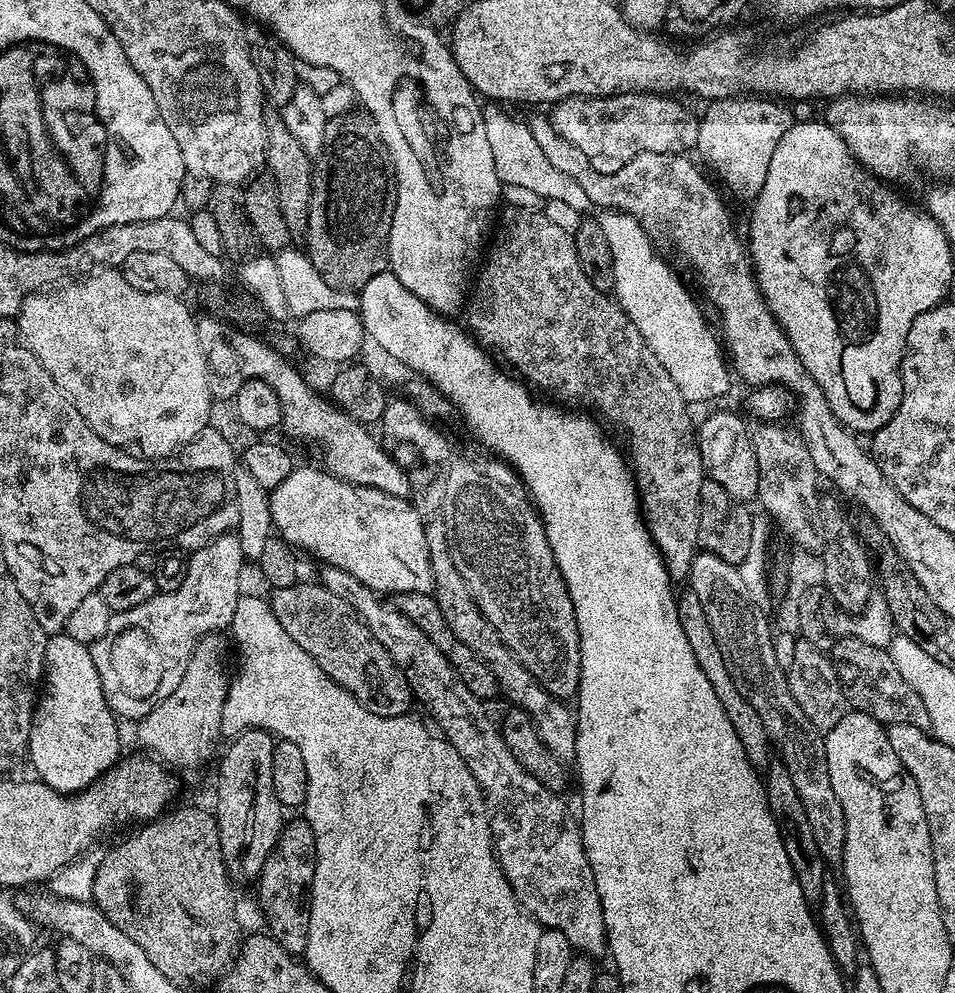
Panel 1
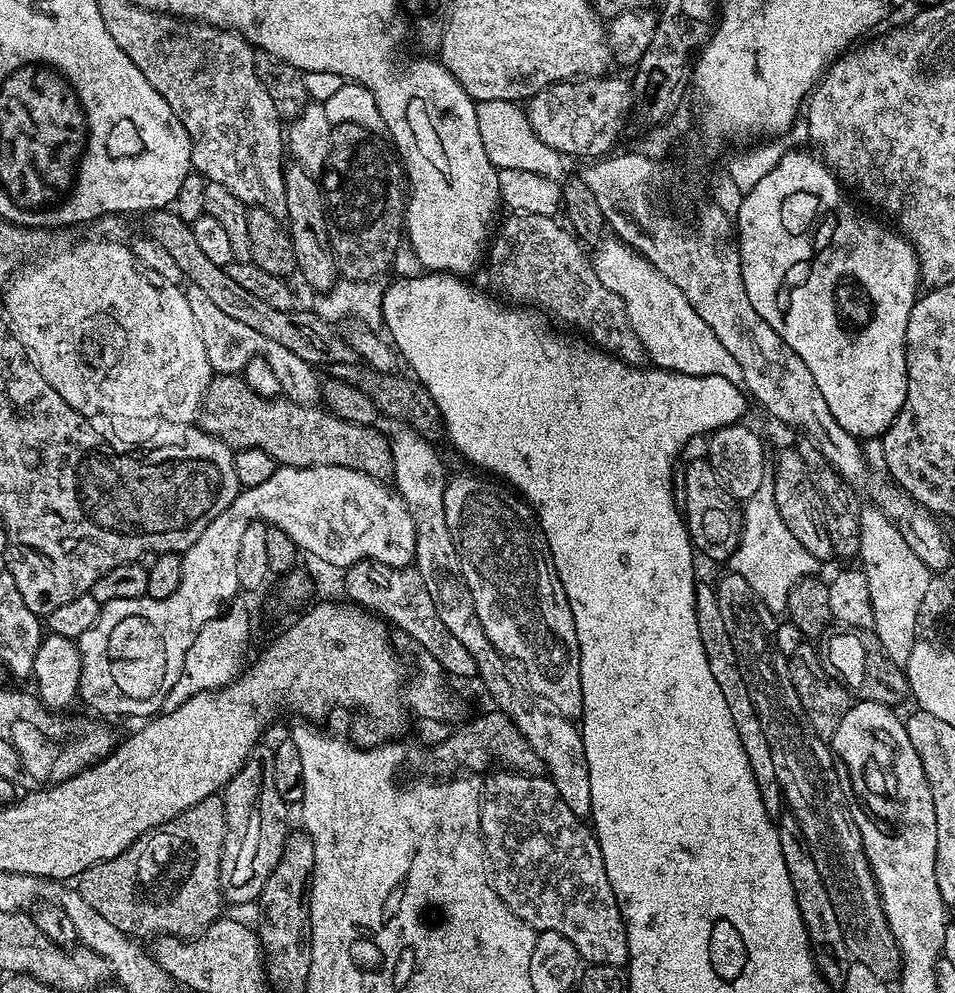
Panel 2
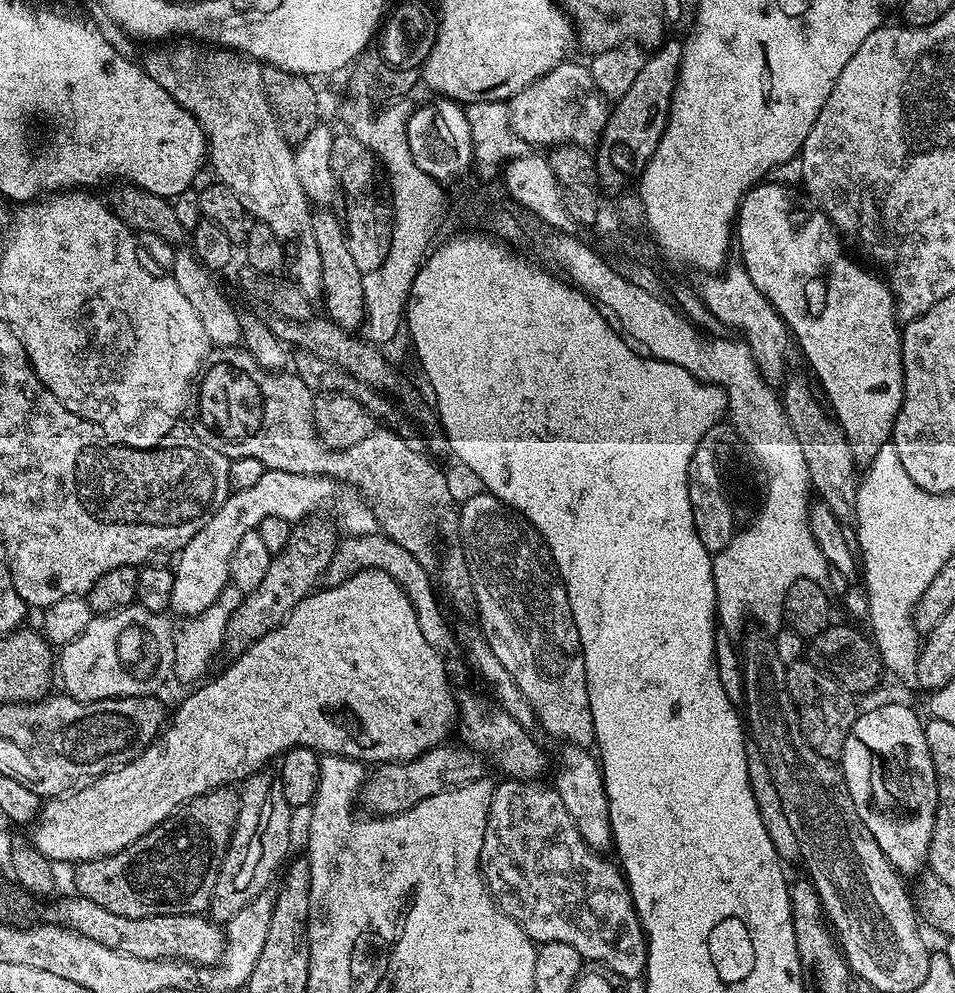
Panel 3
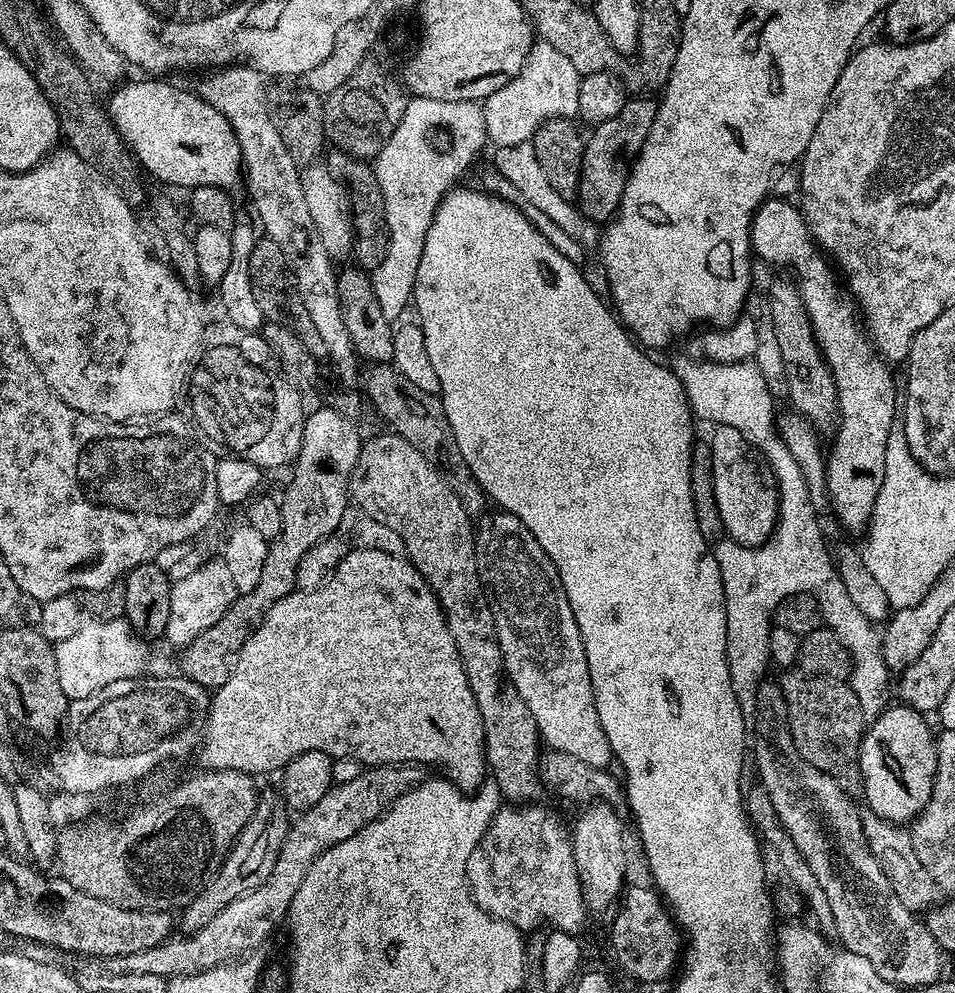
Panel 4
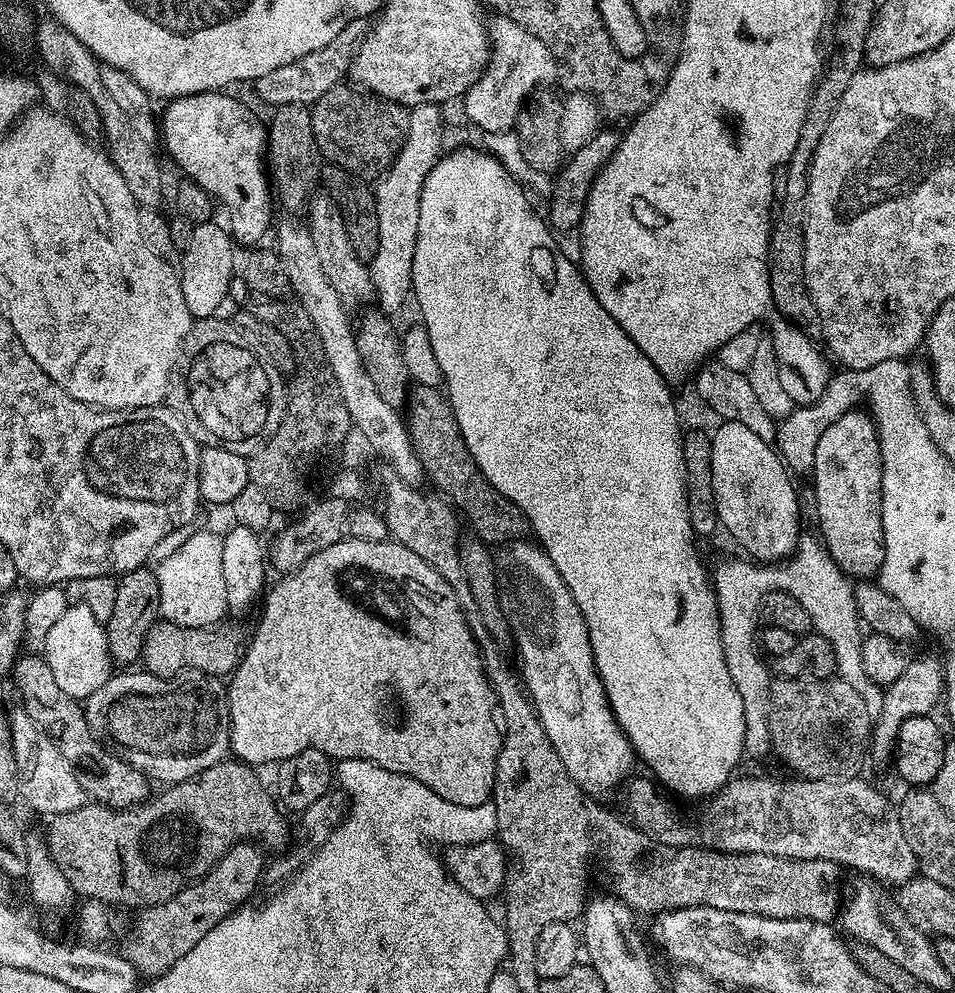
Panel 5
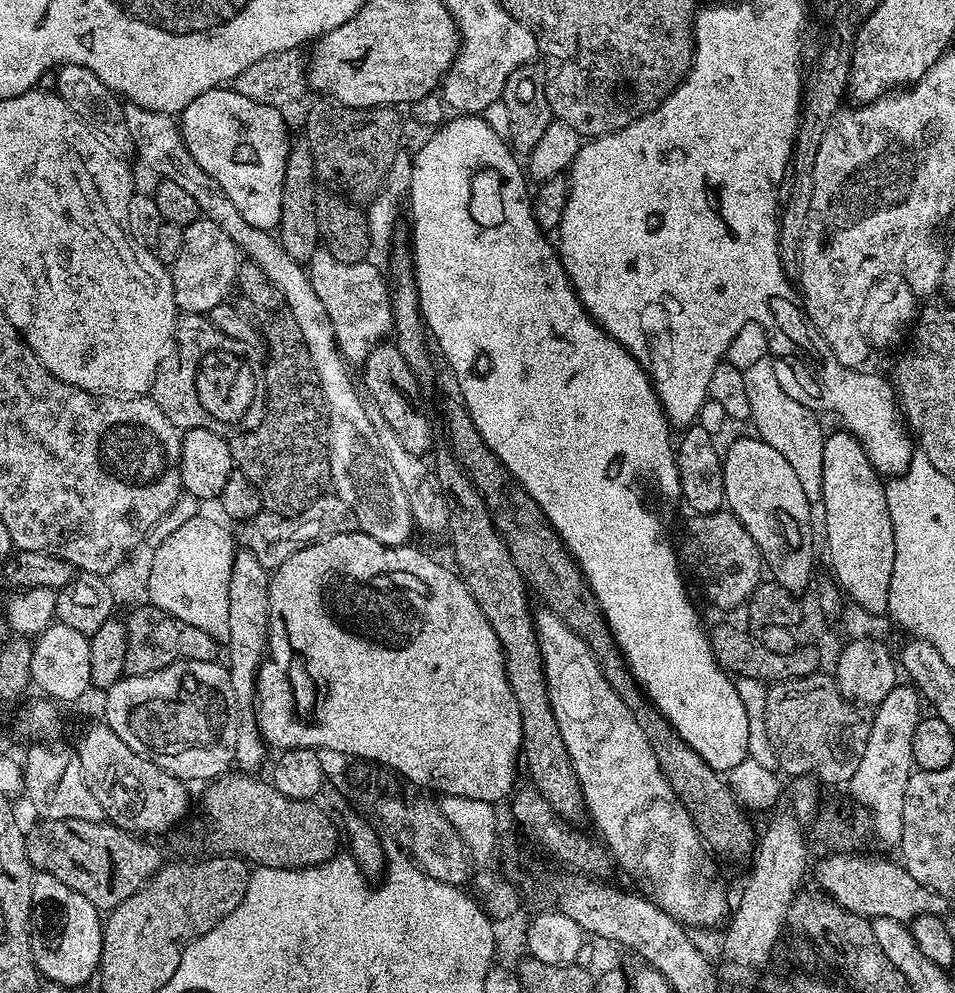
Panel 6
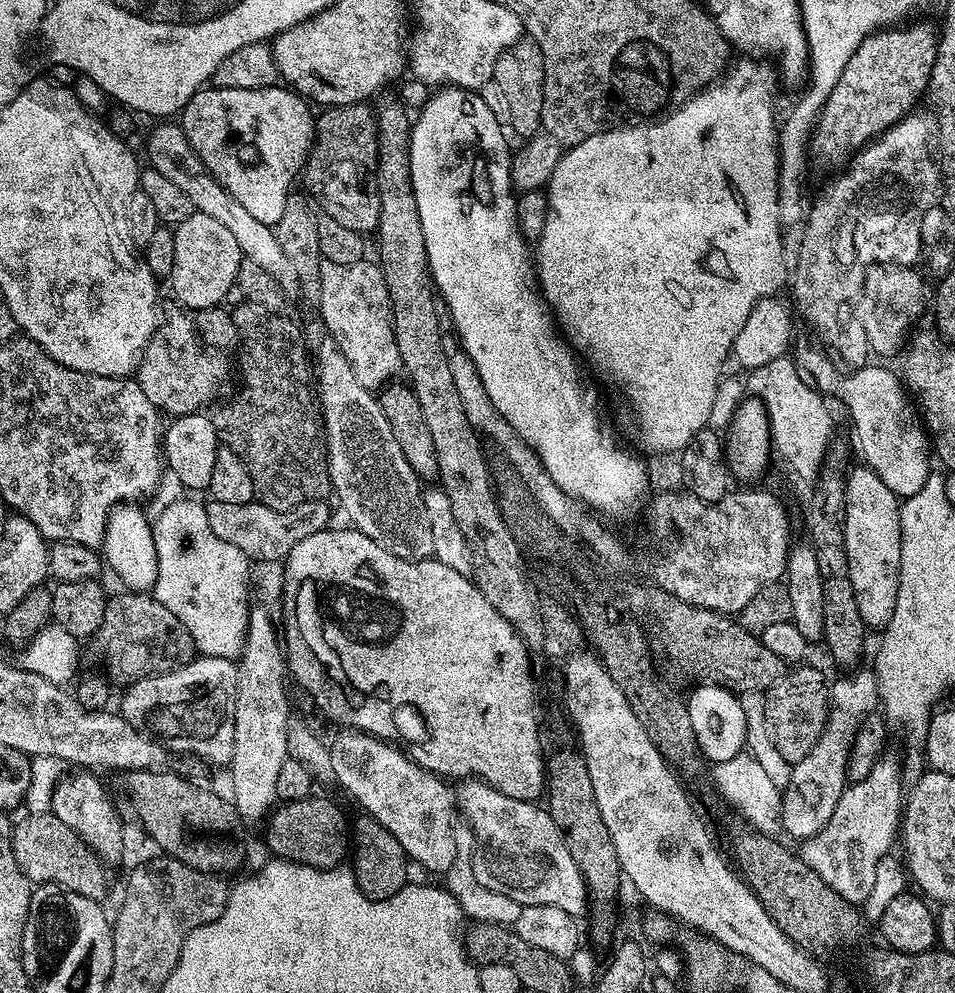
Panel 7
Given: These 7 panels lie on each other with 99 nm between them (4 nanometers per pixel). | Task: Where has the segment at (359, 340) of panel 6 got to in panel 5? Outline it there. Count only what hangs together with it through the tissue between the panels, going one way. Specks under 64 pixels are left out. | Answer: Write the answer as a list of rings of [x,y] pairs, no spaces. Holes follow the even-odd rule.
[[[327,194],[313,195],[312,203],[306,209],[306,223],[314,238],[318,262],[322,264],[322,274],[330,278],[330,286],[334,286],[340,301],[349,309],[356,308],[355,310],[371,305],[376,295],[372,285],[372,273],[369,265],[354,254],[348,241],[348,231],[344,226],[344,215],[340,213],[335,200]]]

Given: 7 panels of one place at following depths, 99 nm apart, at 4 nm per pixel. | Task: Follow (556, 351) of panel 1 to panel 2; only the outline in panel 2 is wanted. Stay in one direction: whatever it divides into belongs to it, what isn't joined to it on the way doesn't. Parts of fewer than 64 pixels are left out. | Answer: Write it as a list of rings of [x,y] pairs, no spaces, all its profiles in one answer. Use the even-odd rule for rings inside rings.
[[[524,212],[509,216],[496,241],[494,236],[490,244],[492,276],[497,286],[521,305],[545,308],[562,323],[577,324],[582,331],[588,332],[587,339],[595,347],[611,352],[624,363],[643,365],[646,353],[630,326],[626,306],[618,294],[602,286],[592,269],[590,256],[583,252],[581,241],[563,223],[560,225],[559,219]]]

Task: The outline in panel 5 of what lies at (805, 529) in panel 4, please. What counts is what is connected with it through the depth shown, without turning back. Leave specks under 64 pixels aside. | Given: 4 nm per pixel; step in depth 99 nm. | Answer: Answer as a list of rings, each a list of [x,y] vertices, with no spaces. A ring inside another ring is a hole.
[[[801,535],[796,544],[796,551],[783,562],[724,560],[717,566],[716,572],[714,568],[722,650],[726,654],[726,670],[730,670],[734,690],[738,690],[738,700],[742,702],[742,714],[746,722],[744,756],[748,758],[769,755],[772,752],[768,721],[770,675],[768,676],[767,666],[760,661],[762,648],[758,643],[756,620],[758,624],[758,613],[773,592],[785,592],[796,596],[798,602],[806,606],[806,614],[810,614],[810,622],[815,631],[822,638],[826,638],[830,646],[834,646],[836,676],[850,682],[850,686],[854,686],[854,690],[862,694],[866,714],[870,714],[873,722],[882,714],[884,688],[871,680],[862,662],[862,648],[866,636],[862,631],[862,621],[856,609],[853,581],[836,565],[823,543],[815,535],[813,536]]]

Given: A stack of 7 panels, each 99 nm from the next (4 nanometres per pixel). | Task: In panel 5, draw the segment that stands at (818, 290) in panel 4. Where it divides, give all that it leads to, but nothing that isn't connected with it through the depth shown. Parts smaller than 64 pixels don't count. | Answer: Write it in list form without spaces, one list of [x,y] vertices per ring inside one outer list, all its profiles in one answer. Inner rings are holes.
[[[860,411],[842,414],[819,438],[810,492],[817,500],[819,535],[836,565],[850,578],[872,578],[879,573],[884,556],[883,460],[876,422],[867,411]]]

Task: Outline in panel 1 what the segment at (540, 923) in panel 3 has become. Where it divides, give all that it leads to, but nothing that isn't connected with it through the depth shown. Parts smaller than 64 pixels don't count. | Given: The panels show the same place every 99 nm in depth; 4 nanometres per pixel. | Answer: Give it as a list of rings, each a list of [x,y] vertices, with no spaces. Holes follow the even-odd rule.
[[[480,736],[476,740],[476,744],[480,747],[480,760],[474,758],[468,760],[468,769],[474,774],[474,778],[478,782],[478,786],[484,792],[484,804],[488,807],[488,825],[492,831],[492,847],[496,853],[496,861],[500,863],[500,869],[503,870],[504,876],[510,882],[510,886],[516,895],[516,901],[523,906],[524,911],[536,921],[537,924],[544,928],[553,928],[562,934],[566,934],[566,938],[572,944],[573,949],[577,953],[587,954],[589,957],[596,958],[596,955],[601,951],[605,951],[608,943],[608,931],[604,925],[604,915],[602,914],[602,906],[600,905],[600,895],[596,889],[594,882],[594,870],[590,870],[590,862],[588,855],[584,852],[584,843],[582,842],[582,834],[580,833],[580,826],[575,815],[568,813],[566,805],[560,801],[561,797],[557,793],[552,792],[546,786],[542,786],[542,782],[538,782],[538,778],[534,778],[528,773],[525,768],[517,762],[514,754],[510,754],[508,749],[507,739],[496,736]]]

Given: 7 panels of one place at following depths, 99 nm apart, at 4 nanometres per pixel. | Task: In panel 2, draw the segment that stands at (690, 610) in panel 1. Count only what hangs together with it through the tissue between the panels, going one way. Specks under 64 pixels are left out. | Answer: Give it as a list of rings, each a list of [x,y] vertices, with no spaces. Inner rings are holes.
[[[704,578],[696,581],[696,613],[698,634],[702,634],[702,646],[705,647],[706,658],[710,662],[710,674],[714,674],[714,682],[718,682],[722,695],[726,698],[726,706],[734,717],[734,727],[738,729],[742,750],[746,750],[746,758],[750,758],[750,770],[754,774],[754,782],[758,782],[758,794],[762,794],[761,805],[766,806],[769,816],[779,817],[782,812],[782,797],[778,773],[774,771],[774,757],[770,754],[770,742],[766,742],[766,734],[762,734],[762,722],[758,722],[754,702],[750,702],[750,690],[746,690],[746,682],[742,682],[730,630],[726,630],[726,622],[722,622],[722,610],[718,610],[716,589],[711,583],[708,585]]]

